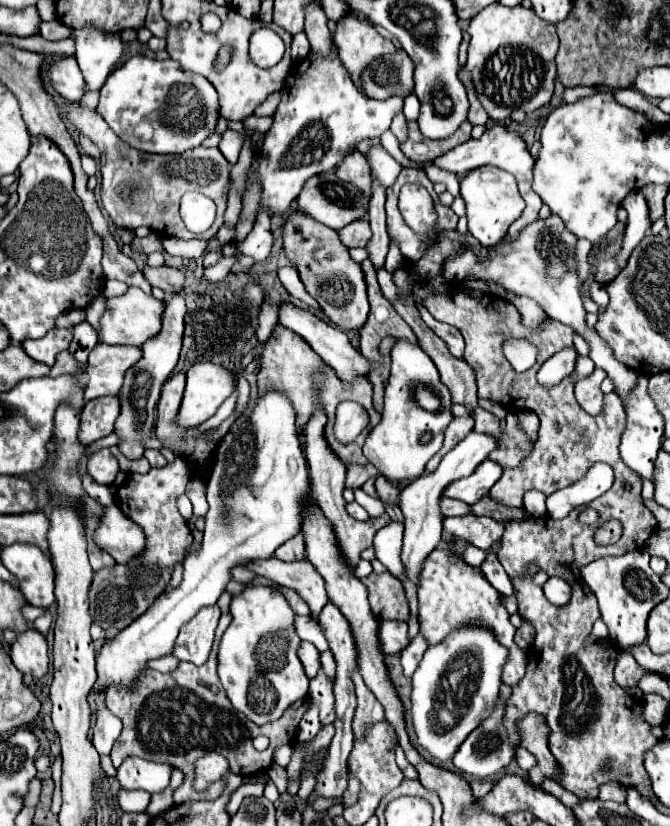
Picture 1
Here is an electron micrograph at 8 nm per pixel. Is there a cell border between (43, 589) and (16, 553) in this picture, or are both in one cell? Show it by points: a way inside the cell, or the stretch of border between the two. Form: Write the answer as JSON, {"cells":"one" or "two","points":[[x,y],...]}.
{"cells":"one","points":[[45,588]]}

